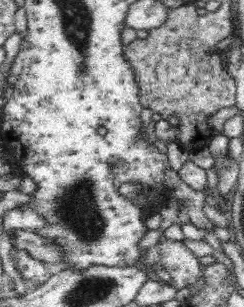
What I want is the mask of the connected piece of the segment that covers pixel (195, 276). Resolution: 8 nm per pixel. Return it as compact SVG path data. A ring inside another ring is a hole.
M165 240L145 250L142 268L148 271L154 262L163 263L164 272L171 276L178 289L203 282L202 263L182 242Z

